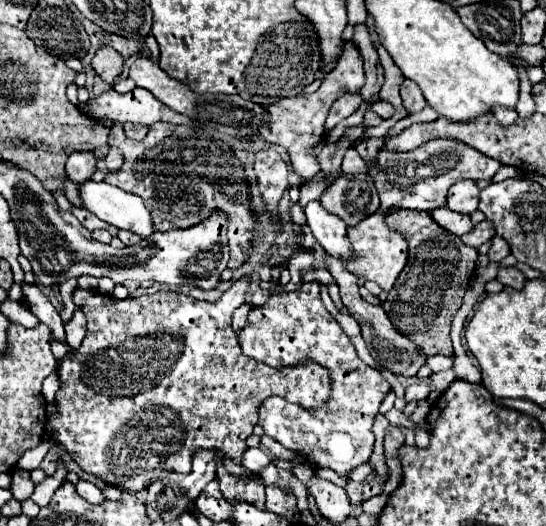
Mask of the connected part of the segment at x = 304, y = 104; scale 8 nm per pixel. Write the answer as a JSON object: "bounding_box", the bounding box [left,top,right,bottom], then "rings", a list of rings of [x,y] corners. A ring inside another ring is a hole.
{"bounding_box":[260,42,364,180],"rings":[[[348,42],[340,62],[336,62],[336,68],[332,72],[328,72],[322,80],[322,86],[314,92],[314,94],[298,94],[294,98],[280,98],[278,102],[274,102],[272,106],[268,106],[270,112],[270,124],[260,128],[260,134],[266,142],[272,144],[280,144],[288,150],[290,160],[294,170],[310,180],[320,172],[320,166],[312,154],[312,148],[318,144],[320,134],[324,132],[324,122],[328,116],[330,106],[342,96],[342,94],[358,94],[358,90],[362,90],[364,86],[364,68],[362,68],[362,56],[358,52],[358,48]]]}

